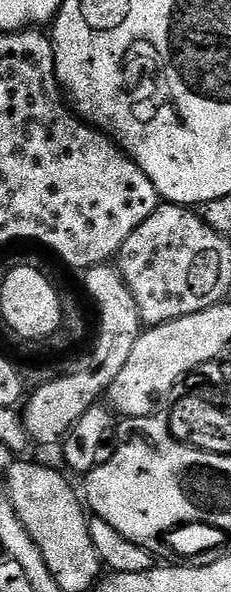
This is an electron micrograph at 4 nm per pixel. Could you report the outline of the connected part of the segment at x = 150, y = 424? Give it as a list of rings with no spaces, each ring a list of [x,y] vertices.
[[[159,414],[124,419],[121,428],[122,431],[124,428],[127,432],[135,433],[116,447],[109,462],[86,473],[86,507],[98,519],[109,522],[117,534],[125,534],[129,542],[145,546],[145,550],[166,562],[171,556],[171,544],[179,542],[179,538],[171,540],[171,530],[177,528],[177,524],[187,524],[189,520],[201,518],[195,508],[183,504],[185,496],[179,492],[181,474],[189,464],[193,464],[193,447],[185,454],[185,444],[172,434],[170,423],[164,417],[162,420]]]

